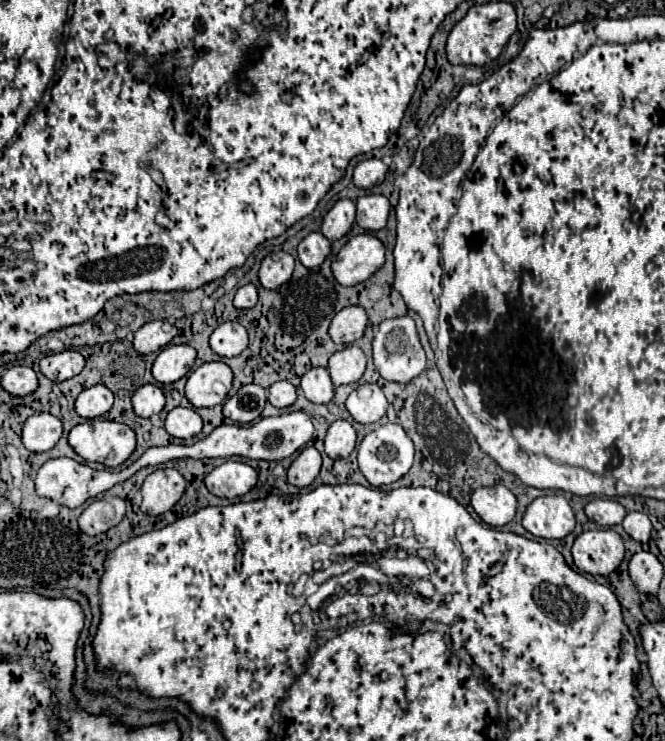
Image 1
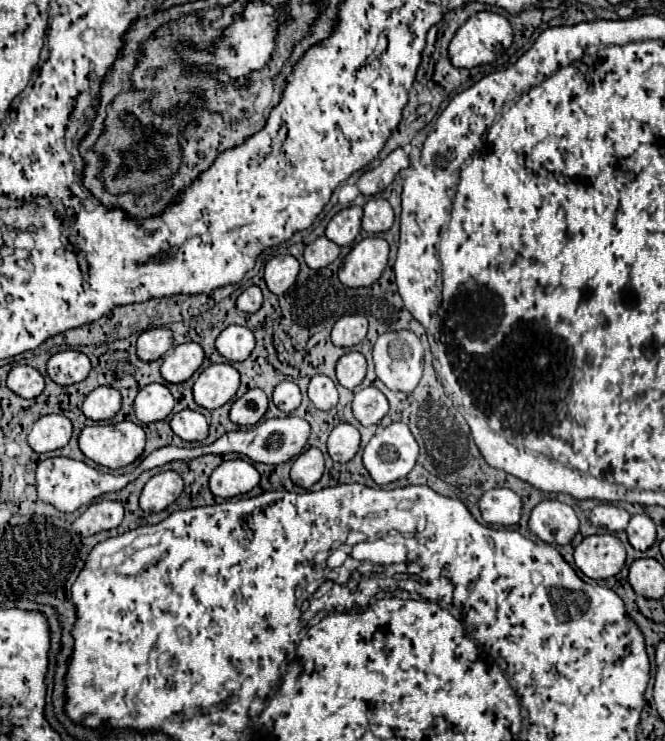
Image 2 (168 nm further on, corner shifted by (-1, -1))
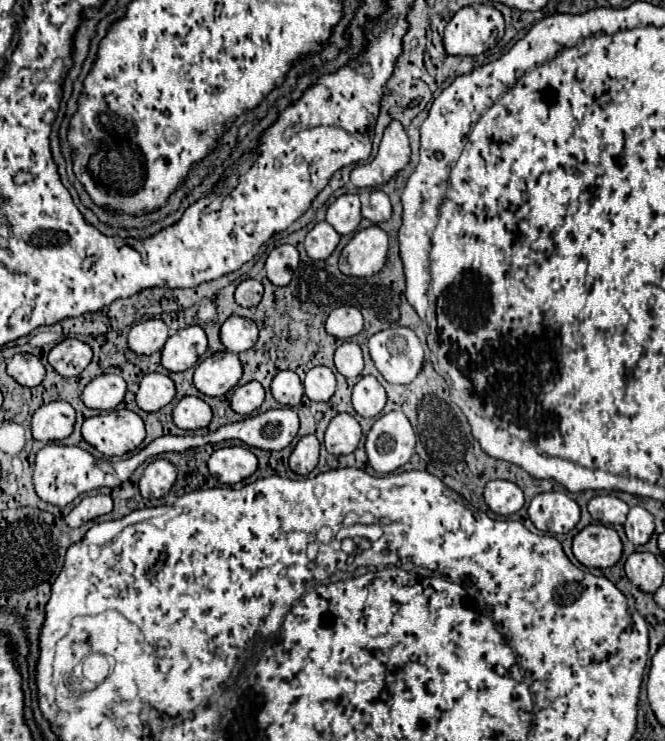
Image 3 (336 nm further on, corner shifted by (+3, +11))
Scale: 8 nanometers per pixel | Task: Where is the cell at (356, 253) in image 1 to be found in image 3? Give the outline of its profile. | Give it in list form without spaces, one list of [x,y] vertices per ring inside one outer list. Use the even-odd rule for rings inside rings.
[[[379,226],[357,232],[343,248],[339,270],[349,276],[373,276],[387,260],[387,234]]]

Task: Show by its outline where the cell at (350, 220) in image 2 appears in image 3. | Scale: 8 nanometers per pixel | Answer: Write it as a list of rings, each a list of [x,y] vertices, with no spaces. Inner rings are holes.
[[[359,194],[339,196],[327,210],[327,222],[339,234],[351,234],[357,230],[361,220],[361,200]]]

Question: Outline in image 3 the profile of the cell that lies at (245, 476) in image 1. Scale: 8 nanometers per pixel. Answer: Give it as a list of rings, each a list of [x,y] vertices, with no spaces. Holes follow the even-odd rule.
[[[241,446],[219,448],[207,460],[209,474],[223,484],[237,484],[257,470],[257,458],[251,450]]]

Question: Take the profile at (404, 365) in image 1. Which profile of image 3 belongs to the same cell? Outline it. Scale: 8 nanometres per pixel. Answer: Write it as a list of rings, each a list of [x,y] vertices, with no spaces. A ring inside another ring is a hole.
[[[387,328],[369,338],[369,354],[389,384],[409,384],[423,364],[423,346],[409,328]]]

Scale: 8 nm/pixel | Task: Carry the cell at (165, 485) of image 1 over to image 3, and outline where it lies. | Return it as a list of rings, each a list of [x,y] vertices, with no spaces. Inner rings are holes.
[[[169,460],[151,462],[139,480],[141,496],[147,500],[163,498],[171,490],[171,486],[175,484],[175,478],[177,478],[175,466]]]

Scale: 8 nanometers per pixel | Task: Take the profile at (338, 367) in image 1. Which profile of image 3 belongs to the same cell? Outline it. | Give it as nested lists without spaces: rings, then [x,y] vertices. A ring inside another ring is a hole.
[[[343,342],[335,352],[335,368],[345,378],[359,376],[363,370],[363,354],[359,344]]]

